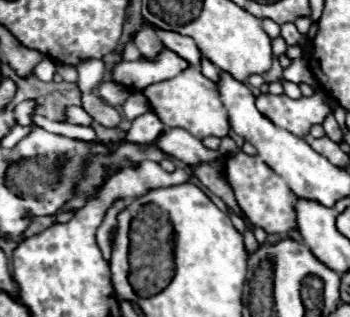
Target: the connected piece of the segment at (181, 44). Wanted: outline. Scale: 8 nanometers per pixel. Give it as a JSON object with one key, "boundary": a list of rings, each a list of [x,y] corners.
{"boundary":[[[156,29],[156,33],[158,33],[158,37],[162,39],[162,43],[164,43],[170,51],[174,51],[178,57],[186,59],[186,61],[188,61],[190,65],[194,65],[194,67],[200,65],[202,53],[198,51],[194,39],[184,37],[184,35],[178,35],[178,33],[172,33],[172,31],[162,31],[162,29]]]}

